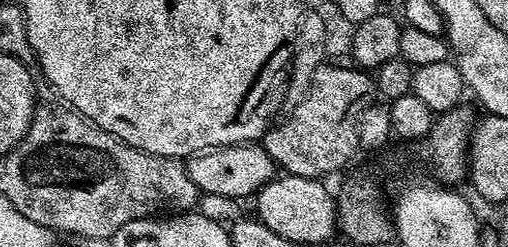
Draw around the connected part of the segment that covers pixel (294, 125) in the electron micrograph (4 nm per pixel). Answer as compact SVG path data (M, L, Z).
M325 63L314 71L310 87L298 103L287 114L281 125L267 130L262 138L266 152L285 174L294 177L327 178L327 173L336 173L355 153L358 115L367 105L373 104L377 96L376 82L367 72L359 68L343 69L340 63Z

